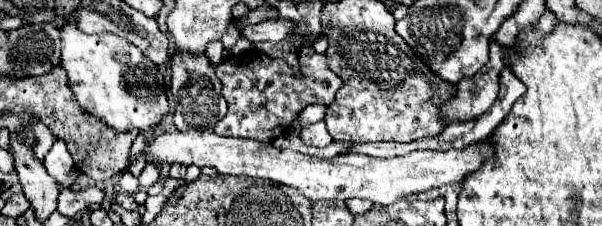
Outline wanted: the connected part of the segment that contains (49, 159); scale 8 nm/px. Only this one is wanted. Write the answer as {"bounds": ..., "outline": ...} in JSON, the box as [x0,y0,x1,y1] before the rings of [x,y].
{"bounds":[44,140,78,186],"outline":[[[56,140],[52,150],[46,154],[44,158],[44,166],[48,170],[48,174],[62,186],[72,186],[78,178],[78,174],[74,172],[74,160],[70,156],[70,152],[66,150],[66,144],[62,140]]]}

